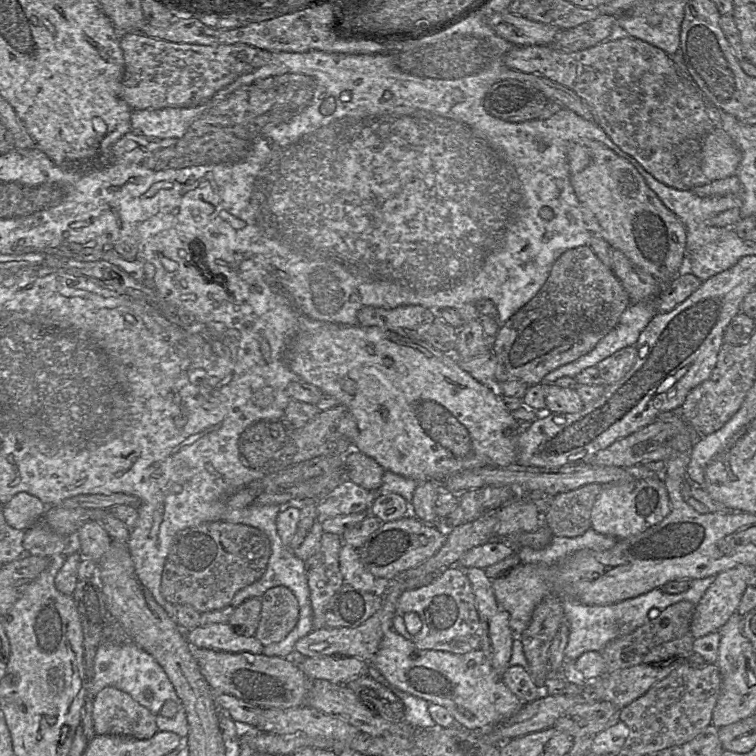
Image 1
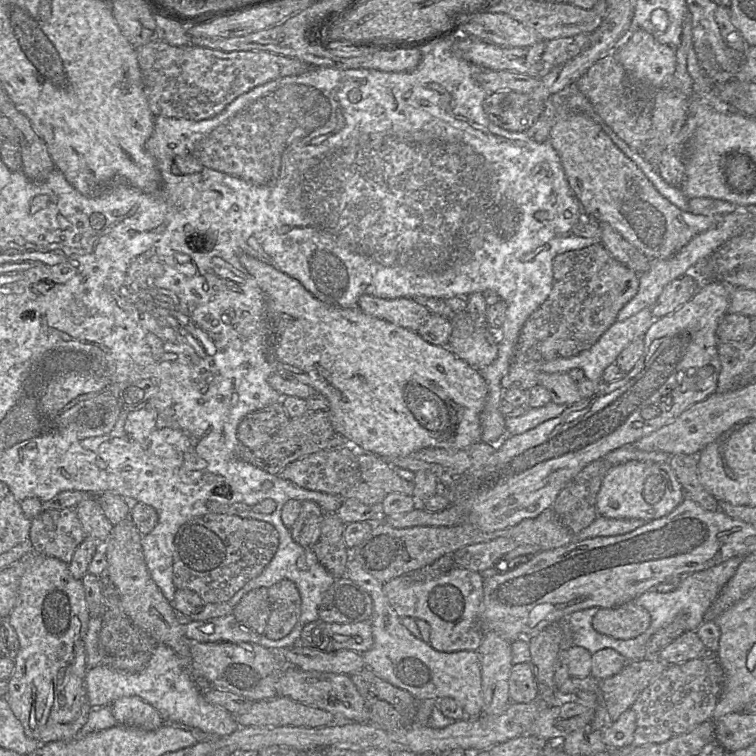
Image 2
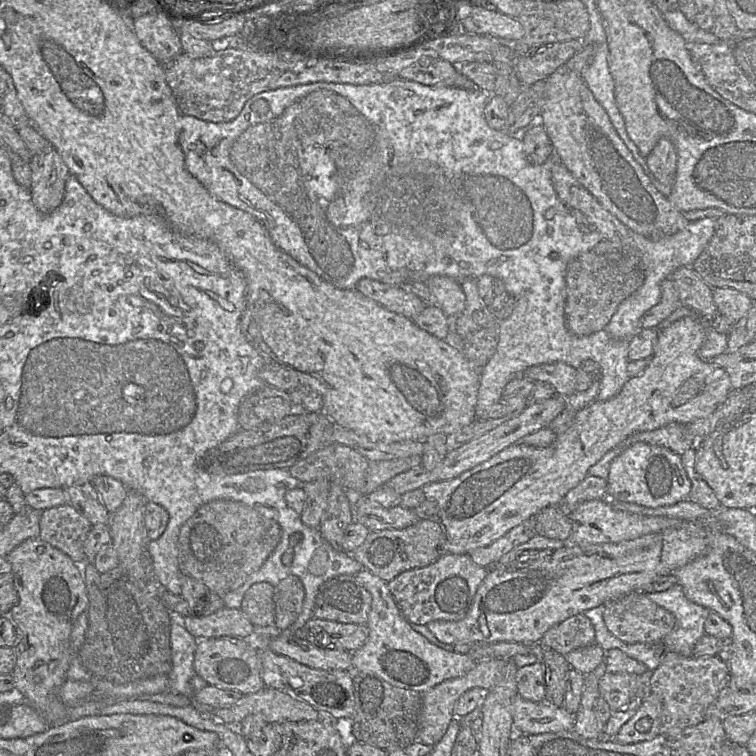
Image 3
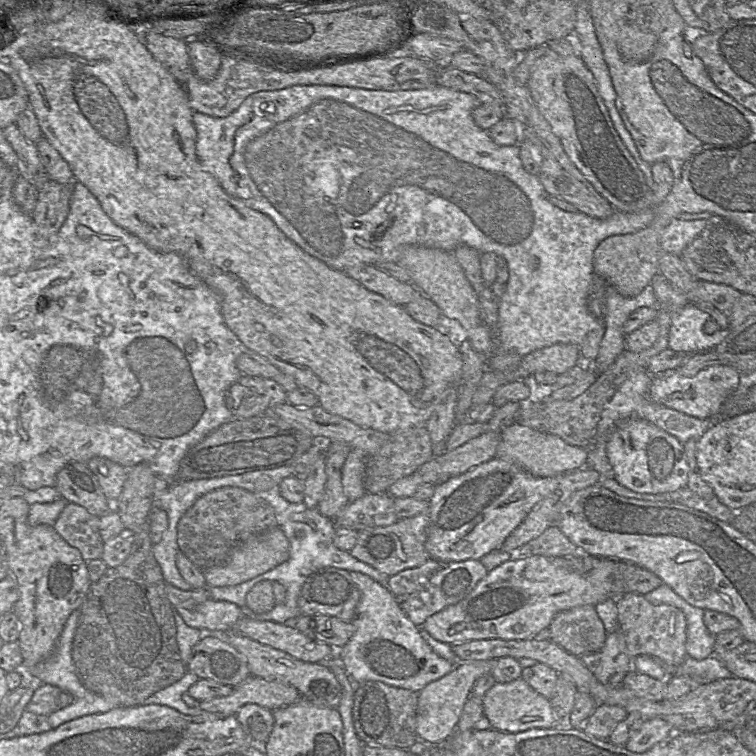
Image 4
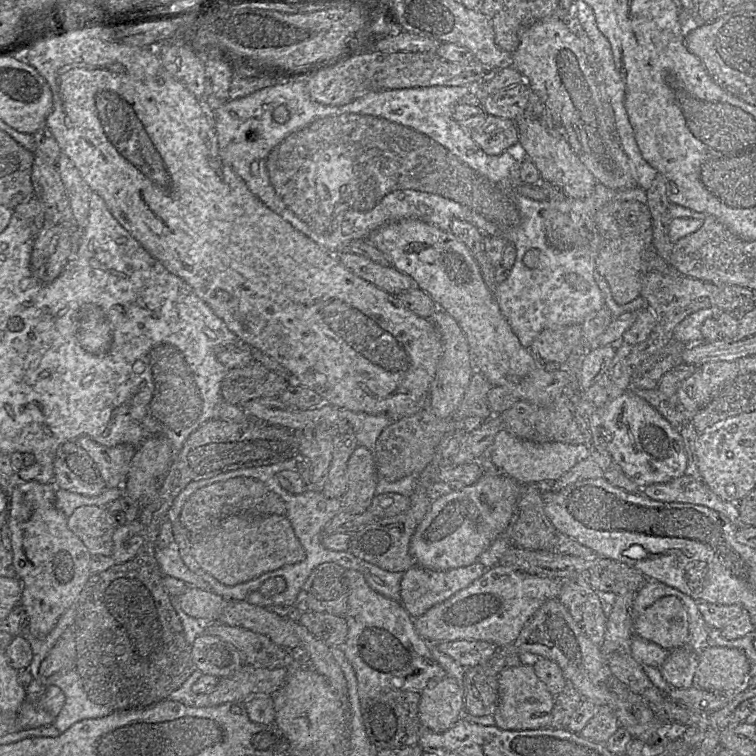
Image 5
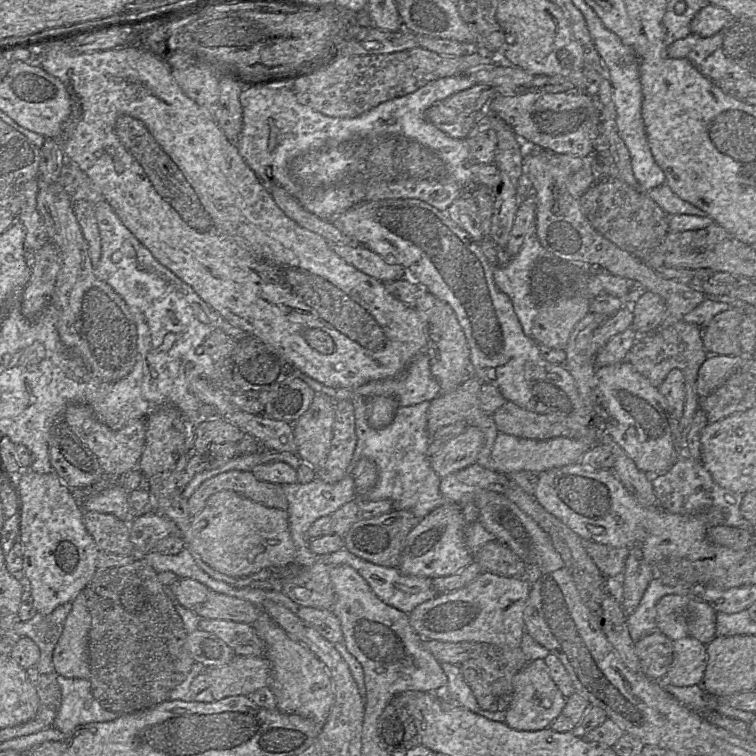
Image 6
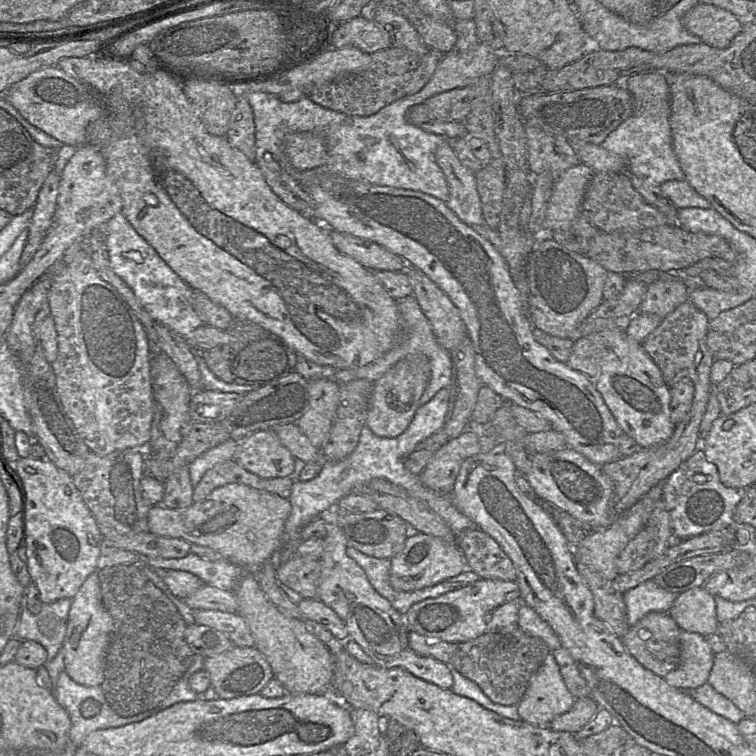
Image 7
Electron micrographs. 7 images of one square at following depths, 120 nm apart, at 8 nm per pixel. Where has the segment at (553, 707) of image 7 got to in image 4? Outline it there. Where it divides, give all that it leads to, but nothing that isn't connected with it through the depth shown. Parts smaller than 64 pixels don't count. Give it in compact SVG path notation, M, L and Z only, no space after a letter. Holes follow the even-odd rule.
M521 677L508 683L496 683L483 697L484 715L489 719L491 728L506 733L518 733L534 728L550 729L557 727L556 717L550 699L536 692Z

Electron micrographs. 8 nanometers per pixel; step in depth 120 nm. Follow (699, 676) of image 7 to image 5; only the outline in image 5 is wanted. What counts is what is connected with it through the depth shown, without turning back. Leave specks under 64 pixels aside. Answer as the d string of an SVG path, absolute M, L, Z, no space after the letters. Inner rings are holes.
M691 648L670 651L661 671L672 688L693 688L699 660L700 655Z

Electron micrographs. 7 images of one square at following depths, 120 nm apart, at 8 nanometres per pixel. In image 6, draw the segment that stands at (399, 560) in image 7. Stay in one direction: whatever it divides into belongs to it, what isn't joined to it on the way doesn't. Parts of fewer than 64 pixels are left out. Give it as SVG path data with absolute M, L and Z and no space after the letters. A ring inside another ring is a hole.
M446 502L418 522L407 536L398 569L405 575L436 578L458 573L474 561L466 546L462 505Z

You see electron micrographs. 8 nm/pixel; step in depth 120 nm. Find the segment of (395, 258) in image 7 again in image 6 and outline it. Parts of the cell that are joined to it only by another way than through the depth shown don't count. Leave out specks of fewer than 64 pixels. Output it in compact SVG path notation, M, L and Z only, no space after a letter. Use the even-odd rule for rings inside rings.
M360 243L332 246L333 250L345 262L383 283L405 279L406 268L399 264L387 262L380 255Z

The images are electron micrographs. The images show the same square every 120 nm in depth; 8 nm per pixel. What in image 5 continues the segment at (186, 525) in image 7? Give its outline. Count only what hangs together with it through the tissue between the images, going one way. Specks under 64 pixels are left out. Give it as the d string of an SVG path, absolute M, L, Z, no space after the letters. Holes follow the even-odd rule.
M232 515L217 525L191 534L190 543L200 568L227 586L253 580L306 558L305 550L286 515ZM138 520L116 527L113 534L112 558L116 564L123 564L133 559L144 540L144 526Z

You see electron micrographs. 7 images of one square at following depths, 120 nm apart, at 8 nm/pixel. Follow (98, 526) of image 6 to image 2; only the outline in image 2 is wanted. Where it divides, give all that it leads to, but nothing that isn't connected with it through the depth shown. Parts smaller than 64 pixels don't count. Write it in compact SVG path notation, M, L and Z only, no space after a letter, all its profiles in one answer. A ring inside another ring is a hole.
M74 509L43 510L31 520L29 540L33 551L41 555L57 558L67 565L84 537L85 533Z

